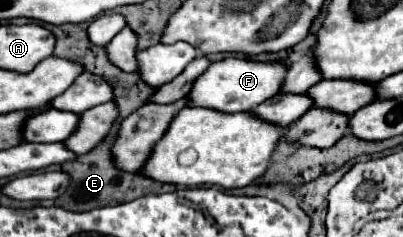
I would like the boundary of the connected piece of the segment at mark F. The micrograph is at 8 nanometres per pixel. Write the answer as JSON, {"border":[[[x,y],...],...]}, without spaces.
{"border":[[[229,56],[221,62],[213,62],[205,74],[201,74],[189,92],[193,106],[215,108],[223,112],[243,112],[251,110],[253,106],[265,102],[267,98],[275,96],[281,90],[281,82],[285,80],[287,66],[283,62],[259,62],[249,58],[235,58]]]}

